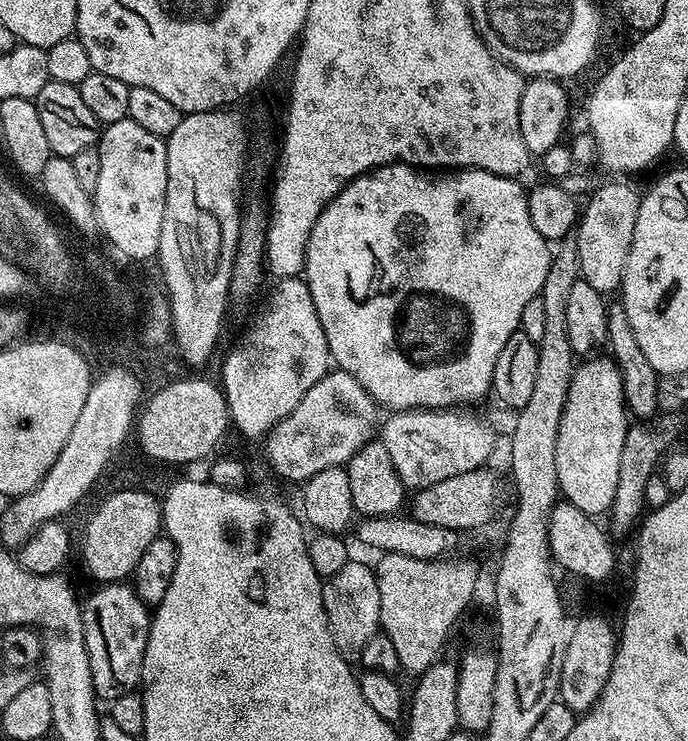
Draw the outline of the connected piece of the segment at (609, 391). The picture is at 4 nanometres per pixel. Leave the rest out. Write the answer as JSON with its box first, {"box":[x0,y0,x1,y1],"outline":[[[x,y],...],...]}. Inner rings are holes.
{"box":[556,354,629,518],"outline":[[[596,354],[577,363],[558,426],[556,465],[560,496],[588,516],[600,518],[612,507],[618,490],[622,446],[629,427],[622,374],[612,356]]]}

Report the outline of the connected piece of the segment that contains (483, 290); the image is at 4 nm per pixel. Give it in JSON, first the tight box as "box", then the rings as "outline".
{"box":[302,162,552,409],"outline":[[[399,162],[384,164],[350,181],[322,210],[318,222],[314,222],[314,230],[310,230],[310,242],[306,246],[302,276],[308,281],[314,310],[326,334],[328,355],[331,363],[339,371],[354,377],[381,409],[459,409],[461,406],[478,405],[476,403],[484,395],[492,392],[494,362],[498,354],[502,354],[502,346],[506,346],[508,339],[518,331],[526,302],[540,295],[552,261],[549,241],[544,240],[530,222],[528,192],[520,183],[519,179],[511,176],[490,174],[477,168],[448,170],[441,174]]]}

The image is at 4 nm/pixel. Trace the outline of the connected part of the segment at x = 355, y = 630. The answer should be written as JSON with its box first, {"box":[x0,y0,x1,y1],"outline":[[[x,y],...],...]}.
{"box":[323,558,381,657],"outline":[[[352,558],[346,566],[342,566],[342,570],[338,570],[338,574],[327,577],[323,586],[330,634],[345,657],[355,657],[366,646],[366,642],[370,642],[370,638],[374,638],[381,631],[376,573],[369,565],[367,568],[366,565],[359,564],[356,558]]]}

